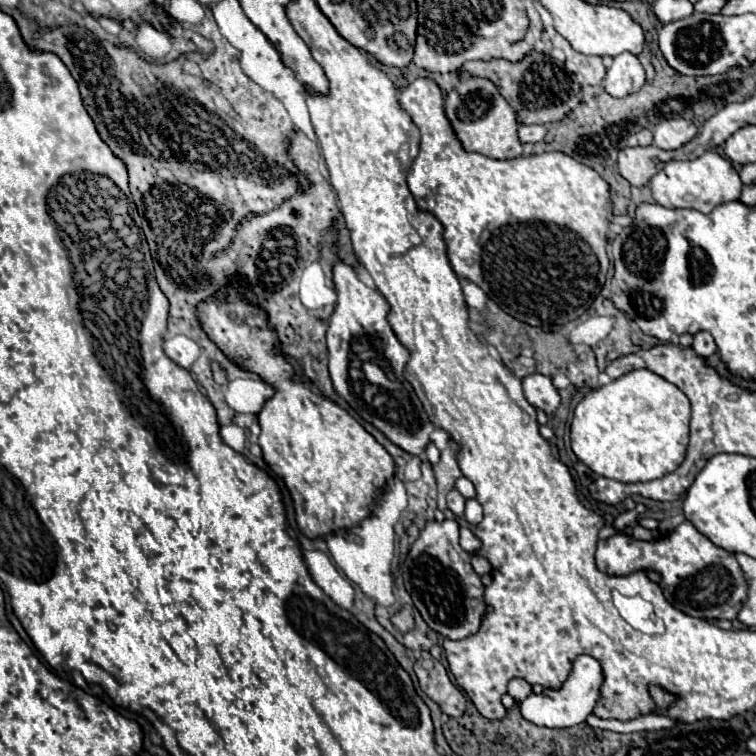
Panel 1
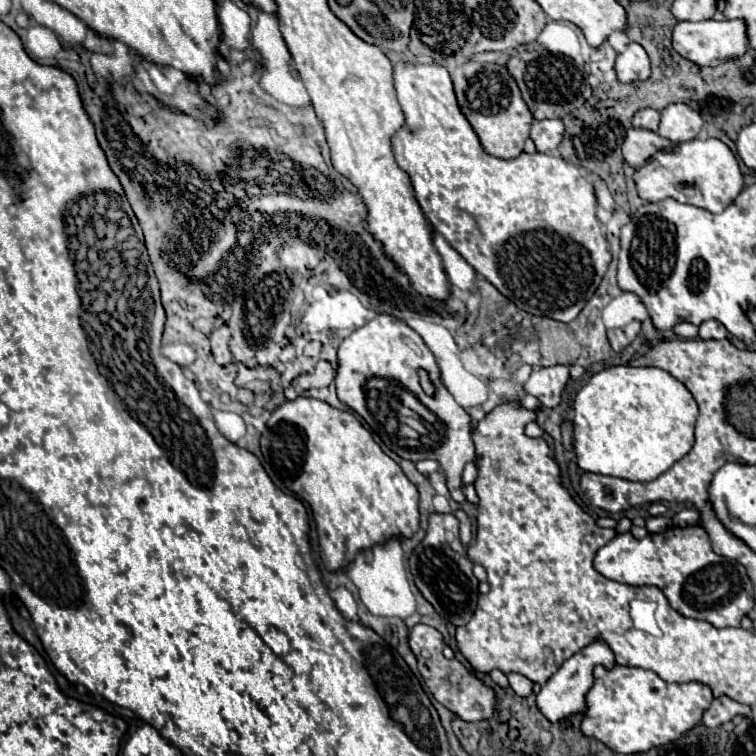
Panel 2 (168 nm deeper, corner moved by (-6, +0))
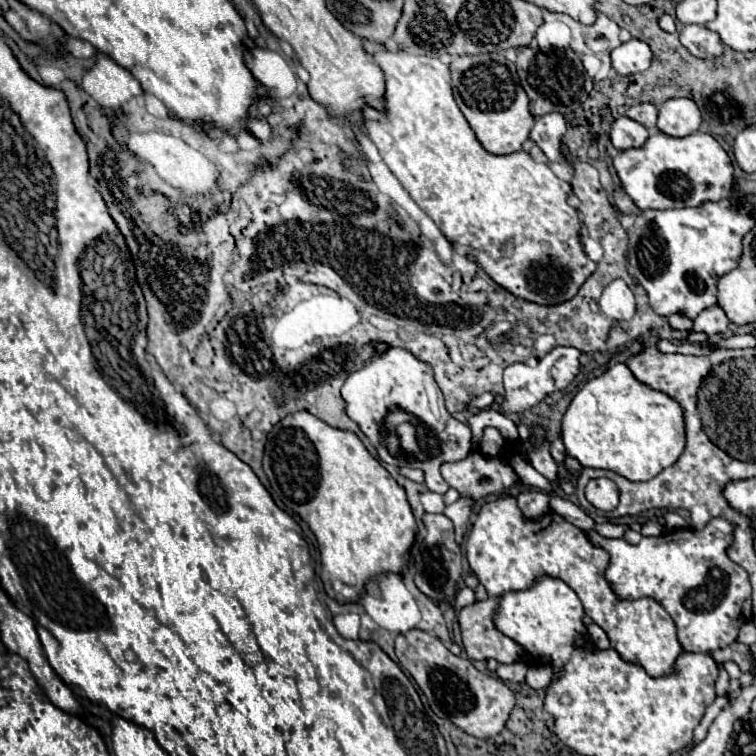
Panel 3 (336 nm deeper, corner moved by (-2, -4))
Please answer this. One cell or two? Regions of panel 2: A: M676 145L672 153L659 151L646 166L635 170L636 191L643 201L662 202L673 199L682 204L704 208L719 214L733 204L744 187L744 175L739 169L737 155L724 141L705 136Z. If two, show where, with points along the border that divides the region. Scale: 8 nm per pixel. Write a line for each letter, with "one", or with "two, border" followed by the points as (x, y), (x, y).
A: one

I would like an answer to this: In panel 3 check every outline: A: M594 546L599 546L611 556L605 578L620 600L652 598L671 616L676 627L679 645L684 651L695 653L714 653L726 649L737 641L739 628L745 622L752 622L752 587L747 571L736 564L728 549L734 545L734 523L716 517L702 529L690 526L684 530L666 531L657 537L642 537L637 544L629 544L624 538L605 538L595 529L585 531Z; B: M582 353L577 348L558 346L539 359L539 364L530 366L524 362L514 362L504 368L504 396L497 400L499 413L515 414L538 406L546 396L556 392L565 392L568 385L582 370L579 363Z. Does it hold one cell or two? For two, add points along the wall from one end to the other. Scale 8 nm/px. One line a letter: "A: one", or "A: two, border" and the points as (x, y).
A: one
B: one

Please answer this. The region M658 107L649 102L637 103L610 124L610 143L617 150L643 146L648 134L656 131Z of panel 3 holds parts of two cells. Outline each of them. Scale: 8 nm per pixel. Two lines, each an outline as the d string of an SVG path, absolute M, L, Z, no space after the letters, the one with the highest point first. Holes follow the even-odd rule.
M649 102L637 103L626 111L626 116L639 122L646 130L656 131L658 120L658 107Z
M623 115L610 124L610 143L619 151L640 147L650 133L639 122Z

